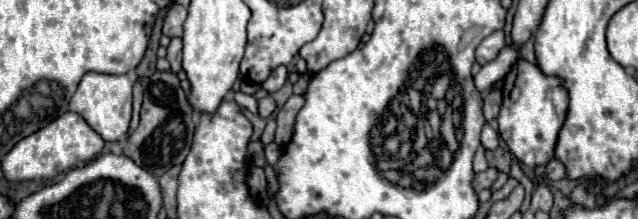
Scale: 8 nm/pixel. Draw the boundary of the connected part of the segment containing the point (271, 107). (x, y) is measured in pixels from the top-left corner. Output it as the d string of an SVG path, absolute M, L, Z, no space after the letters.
M264 96L258 100L258 116L268 118L276 110L276 102L270 96Z

